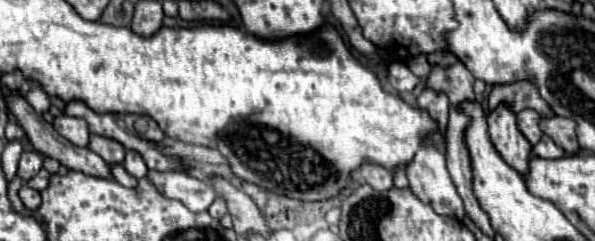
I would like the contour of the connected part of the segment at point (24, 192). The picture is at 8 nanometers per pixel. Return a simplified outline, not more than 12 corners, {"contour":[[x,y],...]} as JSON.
{"contour":[[22,185],[20,199],[26,209],[40,207],[40,193]]}

